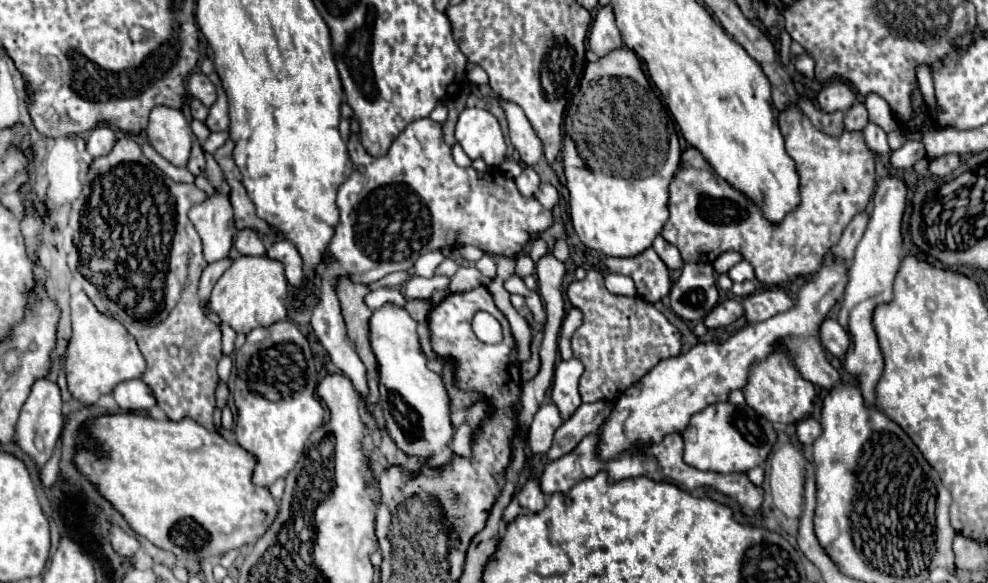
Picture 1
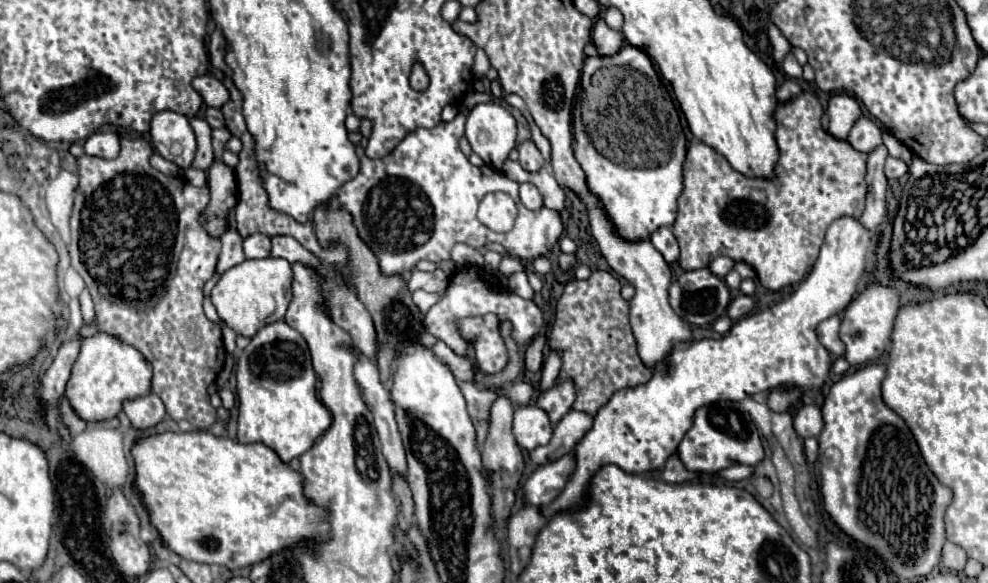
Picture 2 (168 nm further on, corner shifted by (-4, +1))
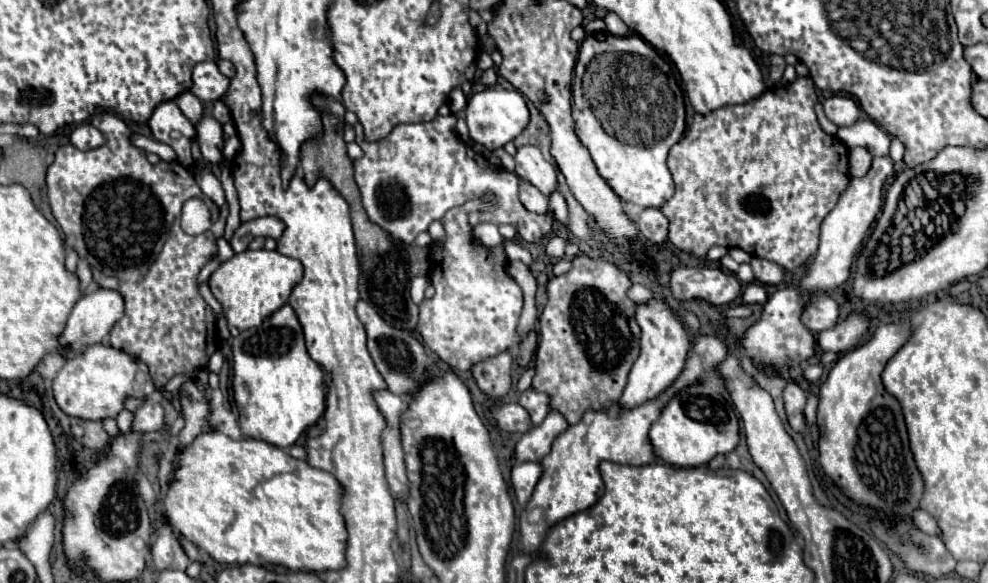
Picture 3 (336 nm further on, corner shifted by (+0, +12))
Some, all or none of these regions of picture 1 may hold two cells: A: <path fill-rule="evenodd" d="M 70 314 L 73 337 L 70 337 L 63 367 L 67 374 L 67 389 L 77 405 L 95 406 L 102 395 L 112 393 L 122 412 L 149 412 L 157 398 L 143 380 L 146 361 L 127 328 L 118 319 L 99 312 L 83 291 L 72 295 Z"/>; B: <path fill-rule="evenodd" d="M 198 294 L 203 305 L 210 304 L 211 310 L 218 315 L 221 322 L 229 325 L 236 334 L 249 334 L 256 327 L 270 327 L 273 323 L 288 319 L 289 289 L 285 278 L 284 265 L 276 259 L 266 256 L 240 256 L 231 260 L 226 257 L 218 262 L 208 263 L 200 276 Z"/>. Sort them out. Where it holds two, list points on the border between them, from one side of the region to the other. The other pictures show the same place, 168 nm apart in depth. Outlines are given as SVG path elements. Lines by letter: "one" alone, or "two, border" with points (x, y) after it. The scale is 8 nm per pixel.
A: two, border (142, 378), (125, 380), (112, 392)
B: two, border (232, 260), (214, 283), (210, 291), (208, 303)

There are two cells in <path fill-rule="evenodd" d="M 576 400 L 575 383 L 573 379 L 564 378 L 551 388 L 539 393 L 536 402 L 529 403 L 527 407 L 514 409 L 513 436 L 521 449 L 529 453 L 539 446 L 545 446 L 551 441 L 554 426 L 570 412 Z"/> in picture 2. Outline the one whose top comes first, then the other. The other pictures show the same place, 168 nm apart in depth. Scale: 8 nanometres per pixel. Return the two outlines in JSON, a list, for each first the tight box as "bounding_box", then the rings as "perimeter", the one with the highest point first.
[{"bounding_box":[535,378,575,427],"perimeter":[[[564,378],[551,388],[539,393],[539,398],[535,403],[547,412],[551,425],[554,427],[567,412],[571,411],[575,400],[575,383],[571,378]]]},{"bounding_box":[513,402,554,453],"perimeter":[[[535,402],[527,407],[514,409],[513,436],[521,449],[529,453],[551,441],[554,427],[543,408]]]}]

